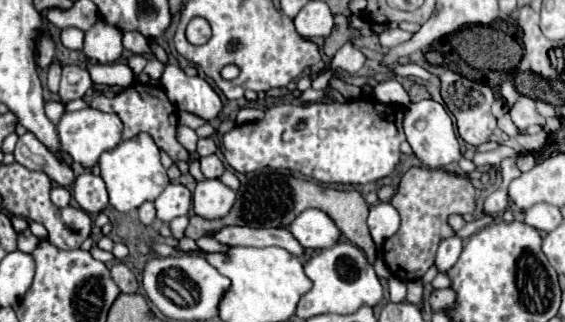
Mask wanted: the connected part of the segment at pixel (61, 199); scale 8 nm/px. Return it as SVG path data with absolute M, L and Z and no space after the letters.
M54 187L52 189L52 193L50 193L50 199L52 199L52 203L56 205L56 207L68 207L68 203L70 203L70 193L68 193L68 189L64 189L64 187Z

